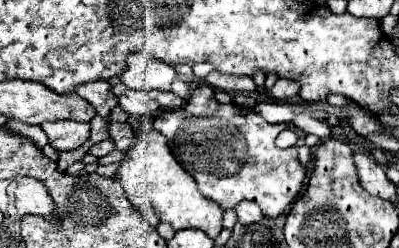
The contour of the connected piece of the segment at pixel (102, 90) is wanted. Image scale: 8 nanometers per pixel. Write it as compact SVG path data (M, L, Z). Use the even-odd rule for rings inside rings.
M106 80L80 84L80 86L76 86L76 94L80 94L80 98L88 100L96 108L96 114L100 114L104 118L108 118L110 110L118 104L118 98L112 94L110 84Z

